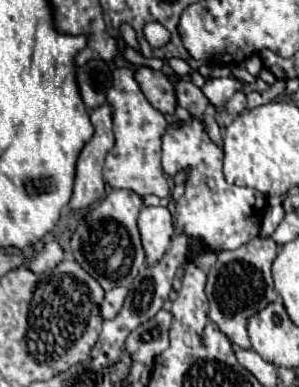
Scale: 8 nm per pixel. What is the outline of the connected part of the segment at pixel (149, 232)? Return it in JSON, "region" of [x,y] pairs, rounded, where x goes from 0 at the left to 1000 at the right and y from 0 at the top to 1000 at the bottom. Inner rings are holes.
{"region":[[[482,532],[462,558],[462,594],[475,610],[495,687],[528,682],[528,672],[542,672],[555,641],[569,636],[569,615],[582,605],[575,553],[562,548],[562,537],[542,532]]]}

